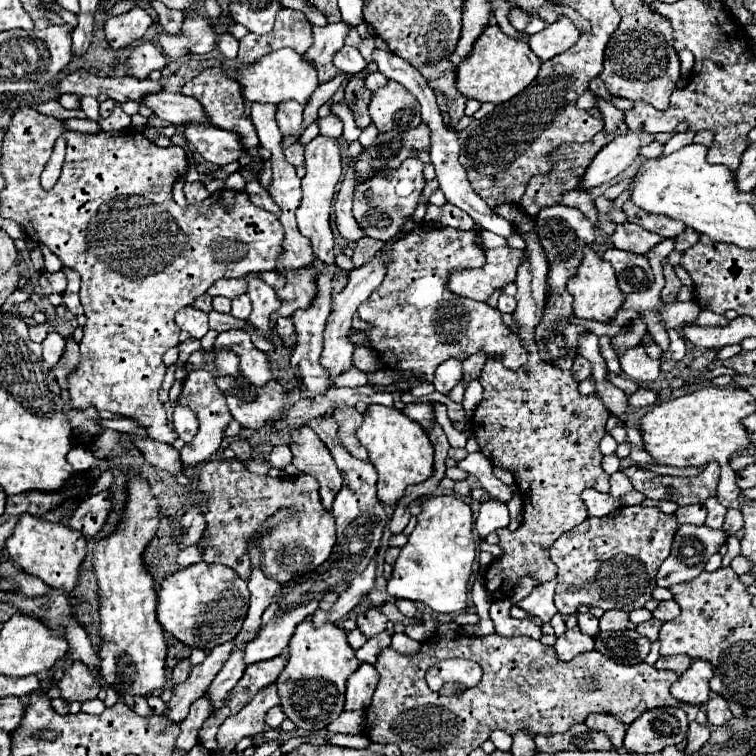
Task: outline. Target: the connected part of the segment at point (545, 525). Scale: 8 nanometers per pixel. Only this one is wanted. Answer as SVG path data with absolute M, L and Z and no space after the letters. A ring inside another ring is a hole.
M536 232L524 234L524 240L526 262L518 268L518 292L514 296L518 308L514 318L520 326L518 336L524 340L524 346L528 346L530 358L526 366L516 372L504 368L498 358L488 358L480 376L484 402L472 416L472 426L476 426L474 434L482 454L486 454L486 458L490 458L494 464L510 470L516 478L518 490L526 492L522 498L524 524L516 532L510 532L508 528L496 530L504 556L494 560L486 572L488 588L496 598L510 596L518 578L526 574L538 578L540 582L554 580L556 564L548 554L552 542L588 518L580 492L584 488L594 488L604 494L610 490L610 476L602 470L602 454L598 452L598 444L606 434L604 426L610 414L600 398L594 394L582 396L578 392L578 380L574 380L572 370L560 370L538 356L534 330L546 304L548 262ZM490 582L498 582L500 586L494 588Z

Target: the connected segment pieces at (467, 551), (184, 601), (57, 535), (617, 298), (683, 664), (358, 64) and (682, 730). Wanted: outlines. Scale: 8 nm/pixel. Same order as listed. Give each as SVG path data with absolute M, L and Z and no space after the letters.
M428 496L408 542L400 548L388 580L388 594L428 604L438 614L456 614L468 606L468 580L474 564L472 510L456 496Z
M198 562L164 578L158 592L156 618L162 628L182 644L208 652L218 644L230 642L240 632L249 599L246 582L232 568Z
M24 514L16 524L12 536L6 540L6 552L26 574L40 578L50 588L72 592L78 586L80 564L86 558L86 538L84 534L64 524L52 524L38 516Z
M592 248L584 250L584 260L580 264L578 274L568 282L568 290L574 296L574 314L578 318L596 320L596 322L604 322L604 324L608 324L610 318L616 316L616 312L620 310L620 306L624 302L624 294L618 288L612 264L604 262Z
M680 654L680 656L658 658L658 662L656 662L656 664L662 664L662 668L664 668L664 670L672 670L672 672L676 672L676 674L682 674L682 672L686 672L686 670L690 668L692 660L690 660L688 656L684 656L684 654Z
M344 46L342 50L336 52L336 58L334 58L334 66L340 70L340 72L362 72L366 68L366 60L362 58L362 54L358 52L358 48L352 48L352 46Z
M658 708L634 720L624 738L624 748L636 754L662 752L670 744L680 744L688 734L688 718L682 708Z

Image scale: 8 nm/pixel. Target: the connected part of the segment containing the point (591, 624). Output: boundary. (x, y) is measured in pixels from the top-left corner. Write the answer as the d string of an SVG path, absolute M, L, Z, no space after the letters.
M576 614L578 616L578 628L588 634L588 636L598 636L600 628L598 628L598 618L594 618L592 614Z

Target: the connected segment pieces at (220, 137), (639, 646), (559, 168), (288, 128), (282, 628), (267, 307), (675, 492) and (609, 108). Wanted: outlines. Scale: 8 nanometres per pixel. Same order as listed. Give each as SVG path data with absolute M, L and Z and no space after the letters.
M208 122L200 126L186 126L184 136L200 152L200 156L212 164L224 166L236 162L244 152L240 146L240 138L234 132L214 128Z
M636 630L602 632L596 640L596 650L610 656L614 662L632 664L644 662L650 652L650 640Z
M620 126L620 130L616 134L606 134L604 130L600 134L596 134L590 142L586 144L562 144L554 154L552 158L556 160L556 168L546 174L546 176L534 176L528 186L526 186L526 192L524 192L524 198L520 200L520 206L524 208L524 212L532 218L536 218L536 214L542 210L542 208L548 208L548 206L554 206L554 204L560 204L560 196L570 192L570 190L580 190L580 178L584 176L584 170L588 168L588 162L592 162L592 158L608 144L614 140L614 136L618 134L626 134L628 132L628 126Z
M280 102L280 106L276 106L276 122L284 136L300 130L302 110L304 106L300 106L298 102Z
M314 418L312 422L308 422L308 426L328 446L328 450L330 450L330 454L344 478L344 486L336 494L336 500L332 504L332 512L336 518L336 546L324 564L320 564L314 572L296 576L292 582L284 584L280 588L280 592L274 596L272 604L268 606L268 610L262 616L260 636L254 642L250 642L246 648L244 660L248 664L260 662L260 660L270 660L270 658L278 656L288 646L296 626L304 618L314 614L320 598L326 592L344 592L348 588L348 582L352 582L352 578L356 578L356 574L362 574L364 566L368 566L368 562L376 556L384 528L388 524L384 506L376 498L376 468L368 460L364 462L364 460L352 458L352 454L348 454L348 450L344 450L344 446L340 446L338 426L336 426L334 418Z
M248 278L248 298L252 300L252 314L250 324L264 334L270 334L270 314L280 308L280 300L276 298L276 292L266 282L260 282L260 278Z
M710 462L698 476L674 478L658 476L646 468L630 466L624 470L632 486L652 500L670 500L678 506L704 504L710 496L716 496L716 486L720 480L720 464Z
M598 98L598 104L600 104L600 112L602 112L602 116L604 116L604 124L606 124L604 128L606 128L608 132L616 132L618 126L624 124L624 112L618 110L616 106L612 106L610 102L602 100L602 98Z

